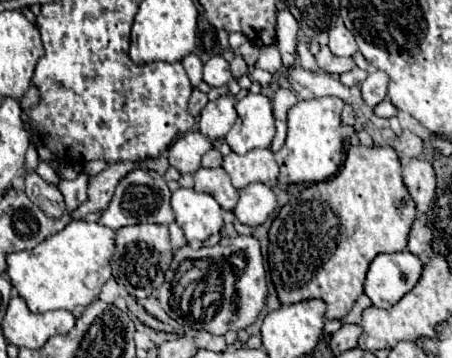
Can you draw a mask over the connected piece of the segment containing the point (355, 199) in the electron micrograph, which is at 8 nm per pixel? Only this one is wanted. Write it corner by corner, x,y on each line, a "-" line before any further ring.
357,145
357,147
349,147
347,151
347,159
341,167
341,171
333,177
333,179
327,179
327,181
321,181
321,183
315,183
311,187
307,187
299,199
287,203
279,215
275,217
273,225
271,225
271,231
269,231
269,267
271,267
271,279
277,287
277,293
279,293
279,299
281,303
299,303
303,299
313,299
313,297
319,297
327,303
327,317
329,319
343,319
353,303
357,301
357,297
363,293
363,281
365,281
365,275
367,275
367,267
369,263
379,255
379,253
399,253
399,251
405,251
407,249
407,241
409,241
409,231
411,231
411,225
417,217
417,205
413,203
413,197
409,195
409,189
405,187
403,183
403,175
401,175
401,163
399,163
399,157
395,153
393,147
363,147
363,145

